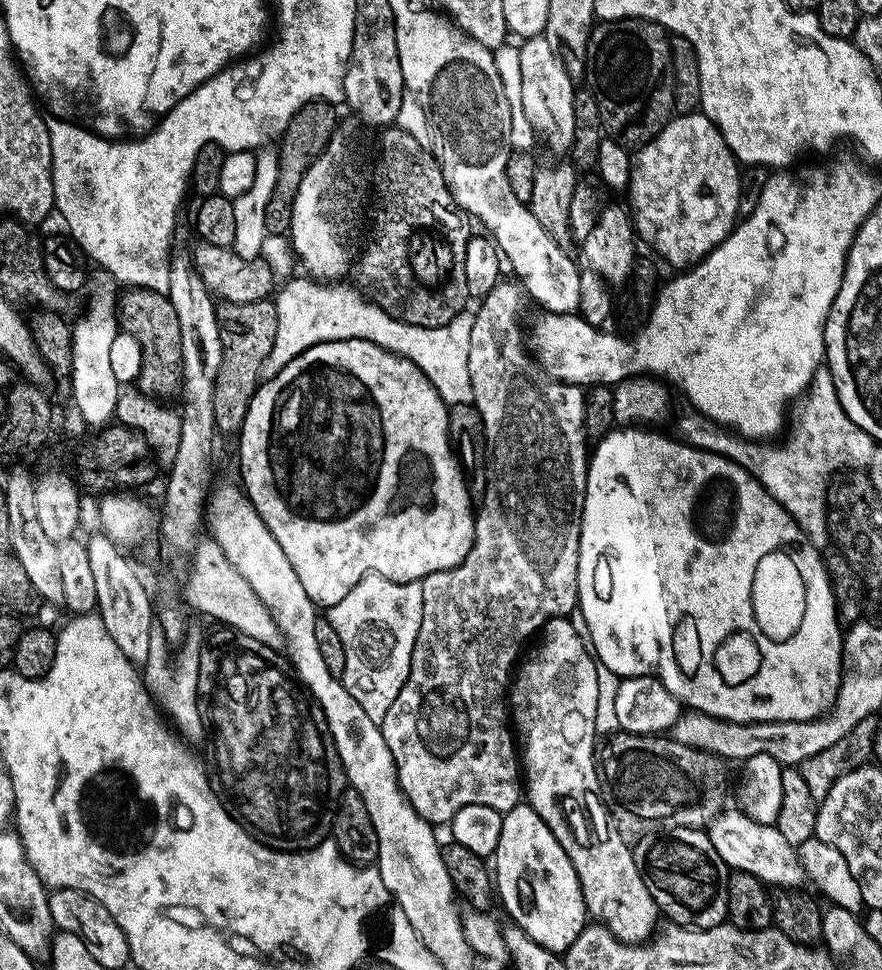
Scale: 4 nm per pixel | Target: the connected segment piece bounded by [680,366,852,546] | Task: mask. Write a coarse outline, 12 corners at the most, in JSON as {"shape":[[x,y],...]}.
{"shape":[[821,366],[784,444],[699,414],[685,441],[742,466],[817,546],[840,462],[842,402]]}

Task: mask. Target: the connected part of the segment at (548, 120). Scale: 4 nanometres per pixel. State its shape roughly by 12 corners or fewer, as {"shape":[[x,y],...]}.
{"shape":[[543,35],[525,39],[518,106],[552,152],[574,138],[573,77]]}

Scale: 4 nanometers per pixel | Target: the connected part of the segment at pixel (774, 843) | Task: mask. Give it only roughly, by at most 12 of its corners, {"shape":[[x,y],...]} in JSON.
{"shape":[[725,810],[706,831],[729,869],[796,890],[806,875],[775,826]]}

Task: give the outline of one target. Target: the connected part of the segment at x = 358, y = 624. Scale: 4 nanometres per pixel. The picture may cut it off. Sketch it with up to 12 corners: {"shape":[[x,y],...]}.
{"shape":[[363,576],[327,609],[348,692],[384,720],[410,674],[421,581]]}

